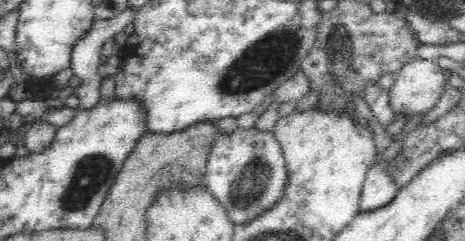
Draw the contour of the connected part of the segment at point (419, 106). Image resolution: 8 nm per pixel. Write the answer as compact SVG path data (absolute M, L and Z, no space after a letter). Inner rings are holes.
M415 57L403 66L395 76L394 85L388 91L389 104L394 116L415 116L431 110L448 85L445 82L444 70L437 62Z

